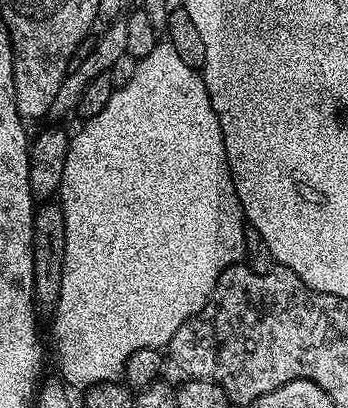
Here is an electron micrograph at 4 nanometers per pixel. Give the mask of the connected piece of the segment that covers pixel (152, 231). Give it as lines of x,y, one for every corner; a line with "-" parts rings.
158,42
151,50
138,60
134,74
130,82
119,85
113,91
110,102
94,114
94,118
83,121
80,129
69,139
68,153
66,154
65,170
62,171
62,178
58,191
58,203
62,214
66,218
64,233
66,234
66,250
64,251
64,261
62,262
62,286
60,287
60,297
56,303
52,332
56,335
56,360
60,363
59,375
65,384
73,389
87,390
94,384
105,384
107,380
116,380
123,377
124,367
134,354
134,350
143,348
163,349
178,334
178,330
192,316
197,316
206,306
206,302
212,297
212,291
220,279
220,275
232,267
244,256
244,244
214,244
214,184
220,184
220,166
228,164
226,158
226,146
224,136
216,136
218,130
202,130
204,136
194,136
196,130
184,130
182,122
178,122
176,114
176,104
178,98
174,96
174,78
178,82
178,74
182,78
182,88
188,94
186,104
200,104
202,118
214,118
216,116
206,116
212,106
206,106
204,102
208,96
208,91
204,85
204,77
197,72
197,69
186,66
182,58
178,58
178,50
167,42

